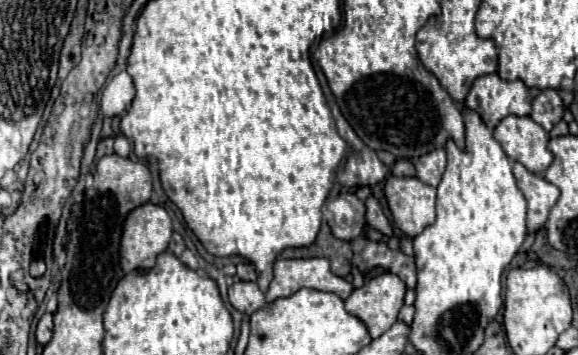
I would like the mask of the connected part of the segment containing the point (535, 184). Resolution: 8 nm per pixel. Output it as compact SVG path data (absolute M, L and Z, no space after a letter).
M514 163L512 169L514 169L516 185L528 201L528 217L526 217L528 229L538 231L546 223L550 209L556 205L560 197L560 189L550 181L546 181L542 175L530 173L520 163Z

